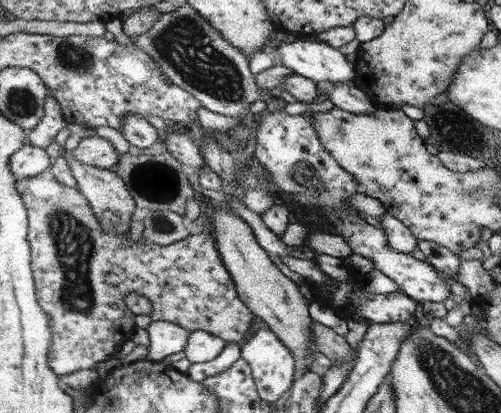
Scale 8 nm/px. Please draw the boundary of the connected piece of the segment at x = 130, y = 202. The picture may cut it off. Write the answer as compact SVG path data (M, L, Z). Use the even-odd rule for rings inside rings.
M67 150L65 157L71 165L73 176L77 179L78 188L90 199L105 229L111 233L128 234L132 222L132 214L140 214L125 182L116 171L95 167L79 161L74 151Z

